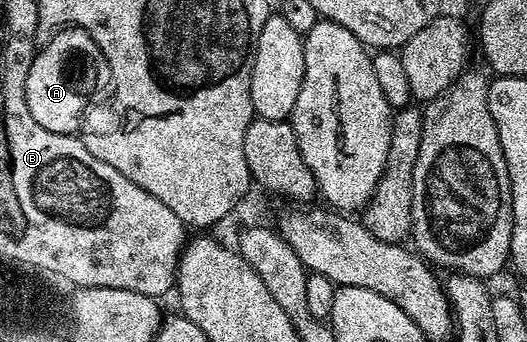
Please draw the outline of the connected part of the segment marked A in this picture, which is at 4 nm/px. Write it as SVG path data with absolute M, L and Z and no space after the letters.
M59 28L53 38L35 51L26 79L28 111L36 122L40 122L40 126L44 126L44 130L72 136L82 128L82 115L88 107L86 92L97 97L105 93L111 84L108 62L92 37L83 28Z

